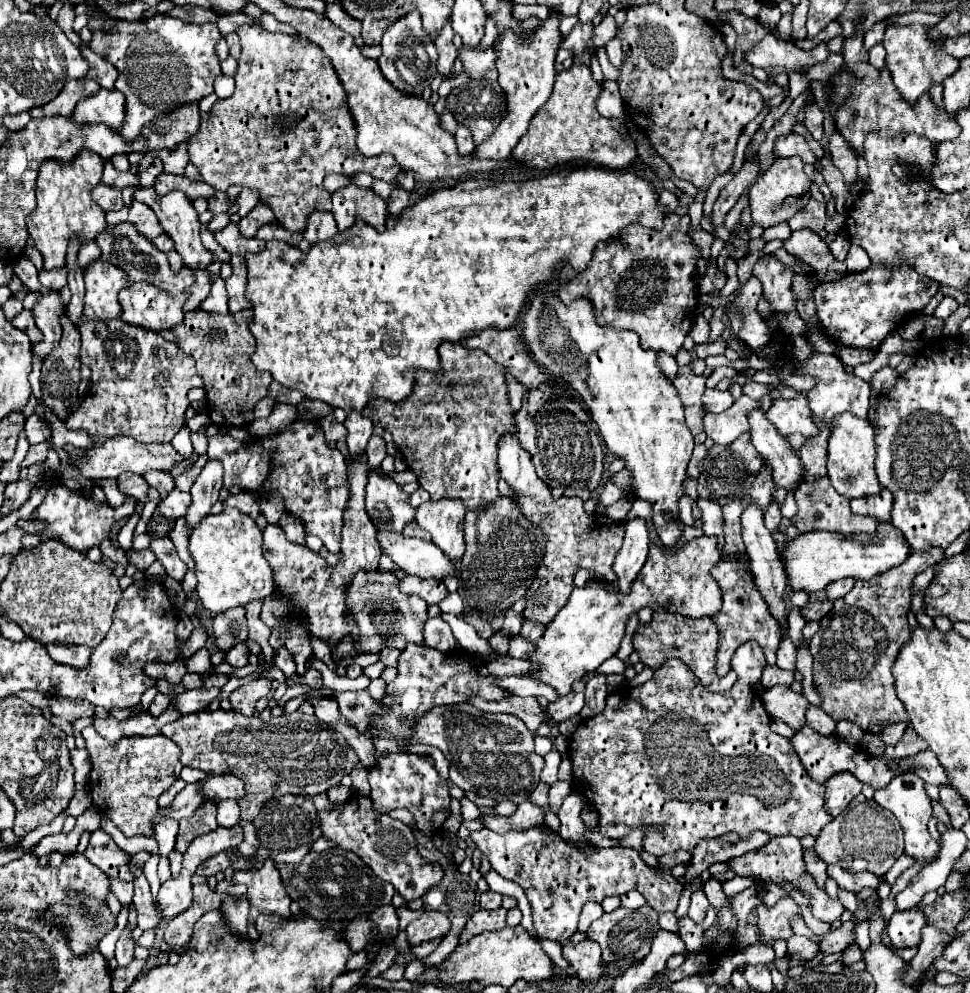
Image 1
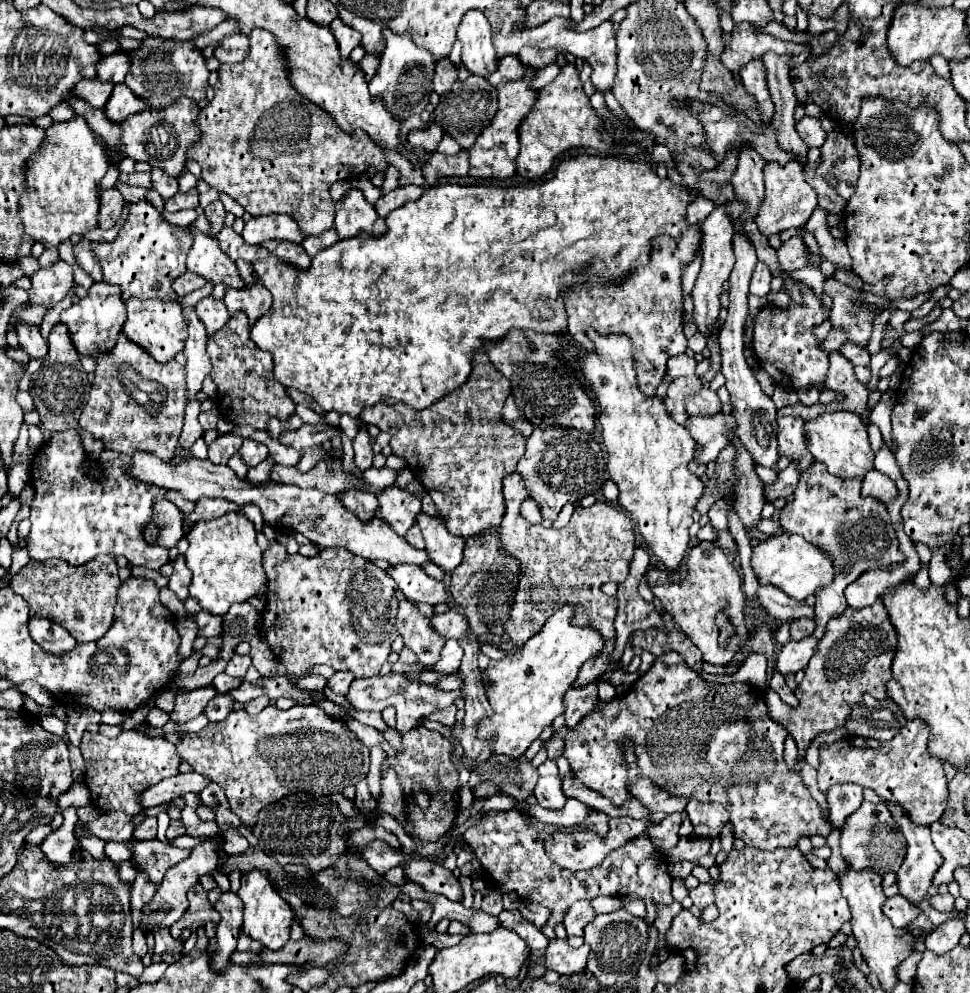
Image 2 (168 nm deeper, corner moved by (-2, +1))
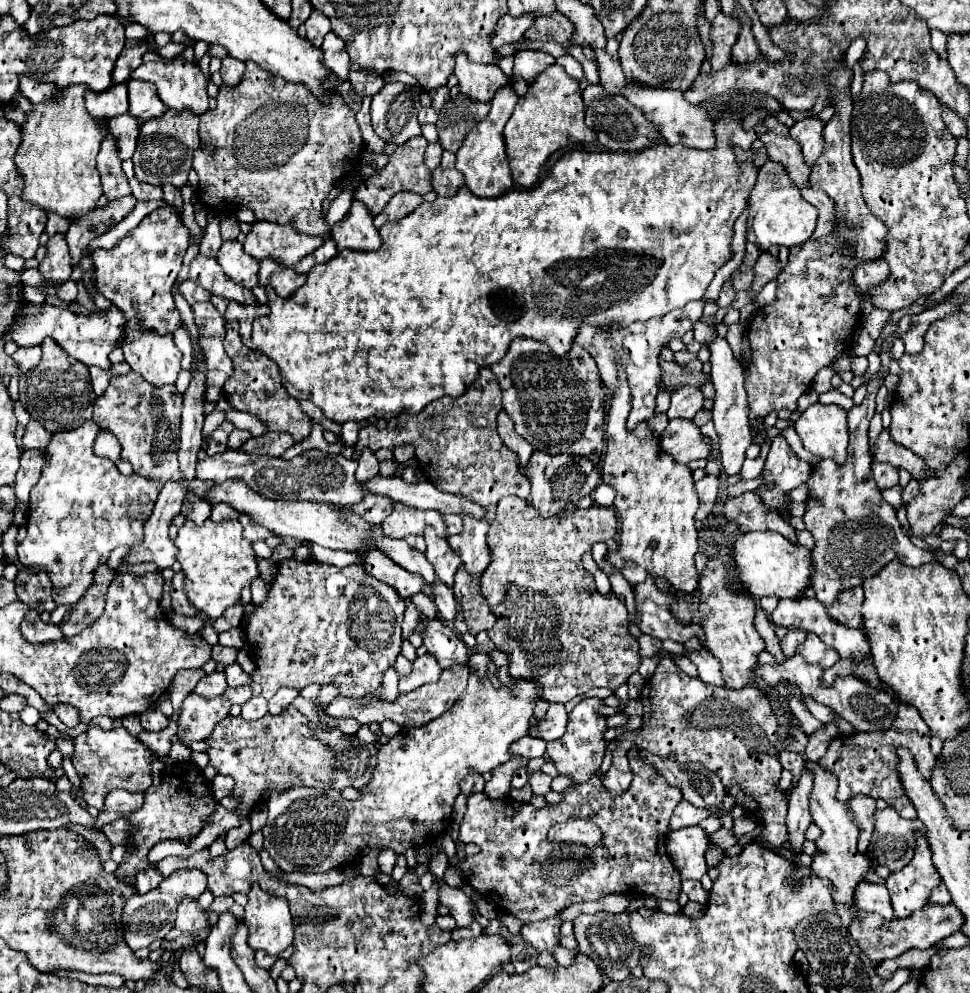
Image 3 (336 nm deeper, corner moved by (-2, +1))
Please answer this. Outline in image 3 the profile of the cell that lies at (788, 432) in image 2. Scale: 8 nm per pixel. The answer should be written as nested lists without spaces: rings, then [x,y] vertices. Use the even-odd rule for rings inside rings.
[[[776,436],[764,462],[764,470],[760,474],[762,484],[756,488],[756,494],[762,498],[768,510],[778,512],[782,518],[790,518],[788,492],[806,482],[810,474],[812,466],[800,460],[782,436]]]

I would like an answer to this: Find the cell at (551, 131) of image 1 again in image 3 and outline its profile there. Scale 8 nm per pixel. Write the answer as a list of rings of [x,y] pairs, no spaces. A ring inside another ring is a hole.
[[[558,64],[548,66],[536,76],[536,82],[528,86],[528,92],[518,98],[518,104],[504,128],[506,156],[514,182],[522,188],[530,188],[538,180],[540,168],[552,152],[566,144],[580,142],[580,130],[584,130],[584,104],[578,80],[570,78]]]

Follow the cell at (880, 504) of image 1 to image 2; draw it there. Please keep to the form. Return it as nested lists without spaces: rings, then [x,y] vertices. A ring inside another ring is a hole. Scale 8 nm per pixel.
[[[872,470],[862,482],[862,494],[864,498],[876,498],[878,502],[884,502],[888,506],[892,500],[898,498],[898,488],[894,480],[890,480],[886,474]]]

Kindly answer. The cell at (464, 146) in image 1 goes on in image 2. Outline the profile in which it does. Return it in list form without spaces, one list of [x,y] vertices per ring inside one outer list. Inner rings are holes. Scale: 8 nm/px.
[[[460,150],[454,156],[446,156],[434,152],[428,156],[426,164],[422,166],[422,174],[428,184],[434,184],[440,176],[466,176],[468,174],[468,150]]]

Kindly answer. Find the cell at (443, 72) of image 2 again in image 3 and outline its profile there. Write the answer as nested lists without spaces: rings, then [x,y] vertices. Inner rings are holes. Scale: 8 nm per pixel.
[[[446,86],[436,88],[436,90],[428,92],[428,94],[430,94],[430,98],[432,98],[432,108],[434,108],[436,112],[440,112],[440,110],[444,108],[444,104],[450,100],[450,92],[448,92]]]

